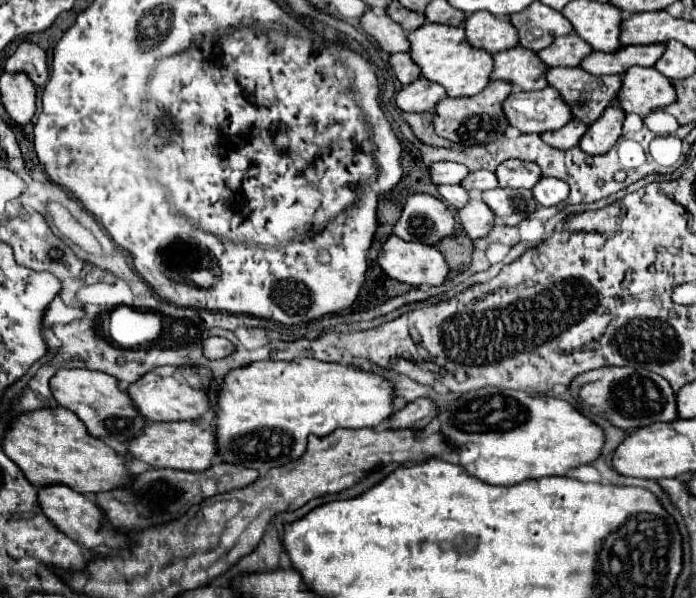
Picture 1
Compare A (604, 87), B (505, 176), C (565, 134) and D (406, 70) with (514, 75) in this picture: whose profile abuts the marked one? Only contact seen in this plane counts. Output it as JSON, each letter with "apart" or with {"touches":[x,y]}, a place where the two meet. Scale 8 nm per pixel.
{"A":{"touches":[545,76]},"B":"apart","C":"apart","D":"apart"}

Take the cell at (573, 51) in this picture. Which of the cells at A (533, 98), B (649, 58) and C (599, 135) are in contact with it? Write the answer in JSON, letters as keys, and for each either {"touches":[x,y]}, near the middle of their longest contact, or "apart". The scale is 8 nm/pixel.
{"A":"apart","B":{"touches":[585,58]},"C":"apart"}

